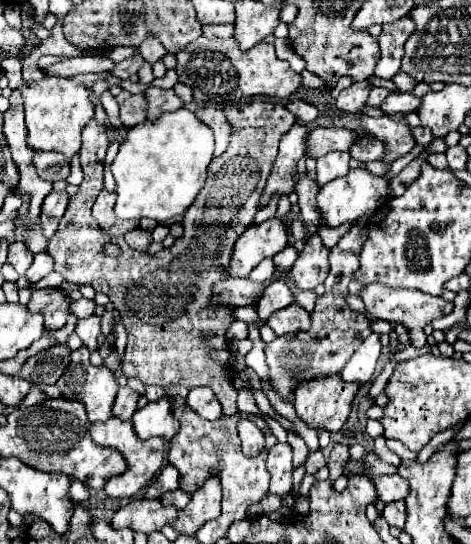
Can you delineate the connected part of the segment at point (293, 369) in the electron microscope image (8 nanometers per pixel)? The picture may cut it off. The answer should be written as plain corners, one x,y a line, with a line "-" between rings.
354,222
350,230
338,240
334,248
330,248
330,274
324,282
326,294
316,300
316,308
310,314
312,326
308,332
298,332
288,336
278,336
270,344
266,344
266,364
268,364
268,376
272,382
272,388
284,398
284,402
290,402
290,396
294,394
294,388
304,380
314,380
330,374
340,374
348,358
356,352
356,348
366,340
370,332
370,320
364,314
358,314
348,308
344,294
348,292
348,282
352,280
354,272
358,270
358,260
362,246
366,242
366,230
368,222

